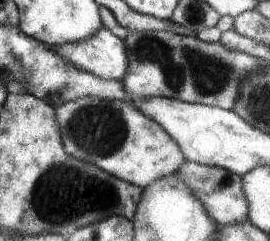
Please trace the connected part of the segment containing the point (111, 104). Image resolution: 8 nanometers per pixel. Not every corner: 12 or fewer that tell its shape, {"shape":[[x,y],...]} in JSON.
{"shape":[[130,101],[55,107],[68,154],[143,189],[186,161]]}

